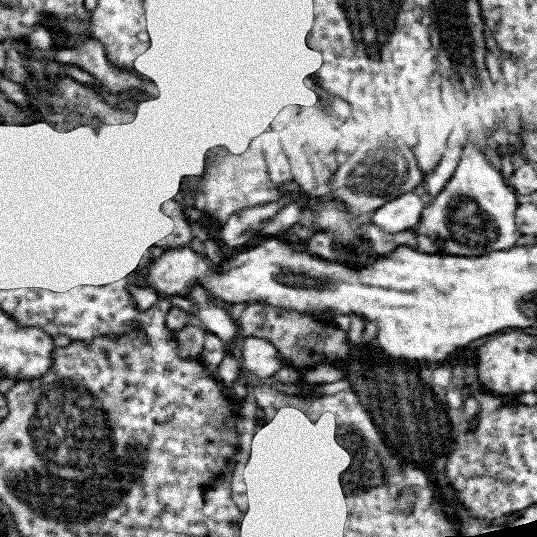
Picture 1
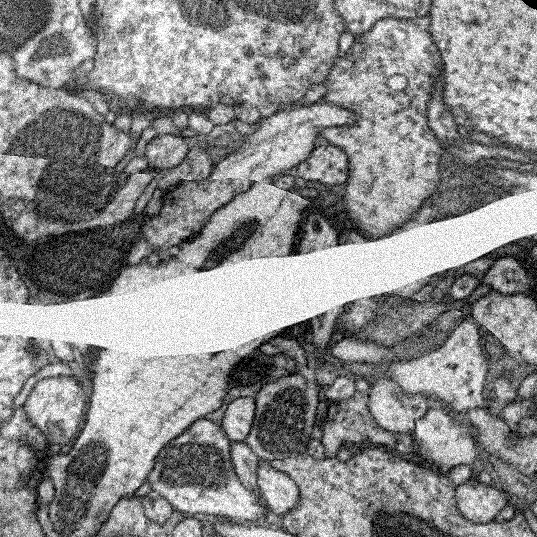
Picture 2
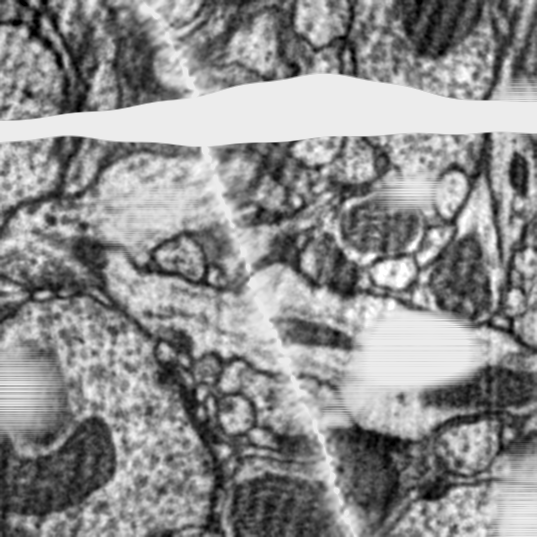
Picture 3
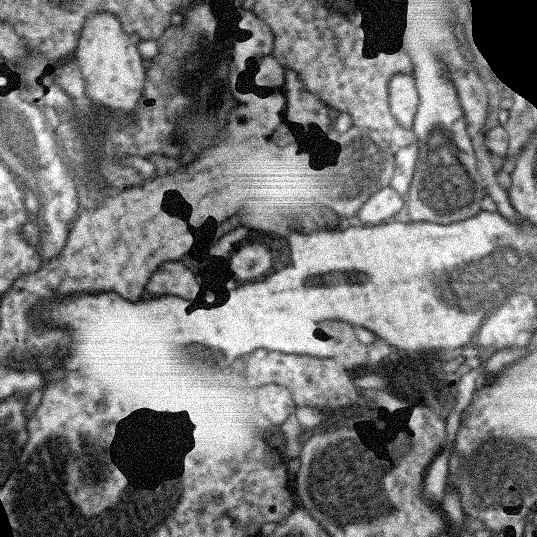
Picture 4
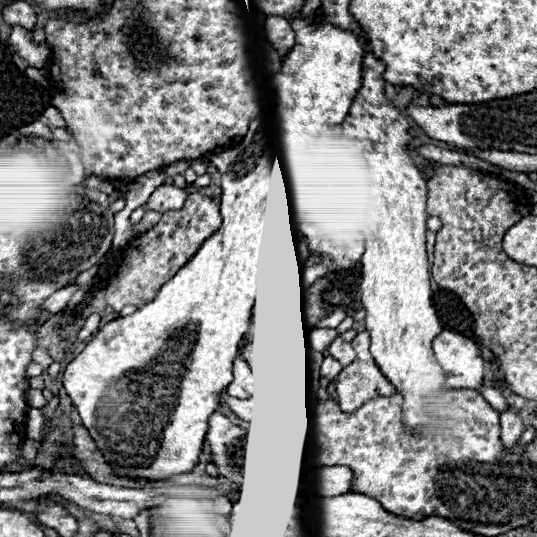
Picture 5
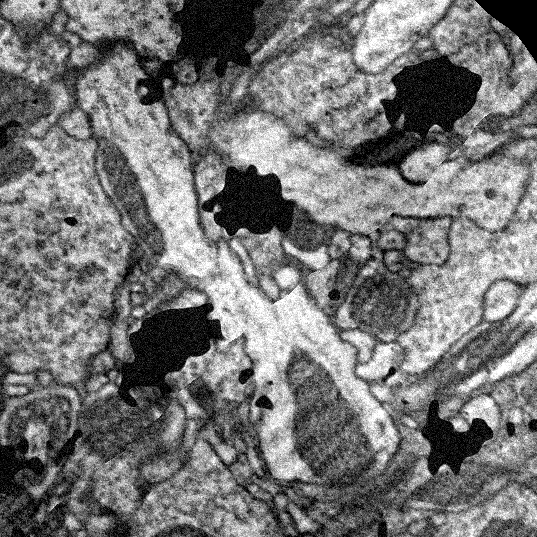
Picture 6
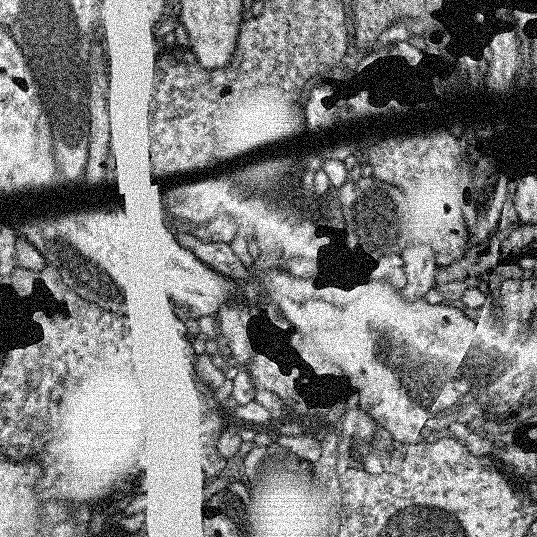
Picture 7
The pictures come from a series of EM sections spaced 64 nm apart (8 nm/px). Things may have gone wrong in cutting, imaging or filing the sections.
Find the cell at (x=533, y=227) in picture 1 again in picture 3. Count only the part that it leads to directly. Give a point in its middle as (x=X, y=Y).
(x=516, y=301)

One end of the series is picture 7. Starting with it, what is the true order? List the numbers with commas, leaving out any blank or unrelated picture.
7, 6, 5, 4, 3, 2, 1

